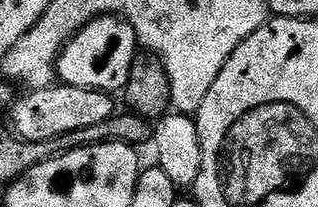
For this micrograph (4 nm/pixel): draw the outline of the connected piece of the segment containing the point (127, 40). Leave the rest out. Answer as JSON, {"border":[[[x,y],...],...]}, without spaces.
{"border":[[[98,17],[90,21],[58,54],[58,81],[72,87],[113,94],[128,83],[134,57],[140,52],[136,31],[120,17]]]}

